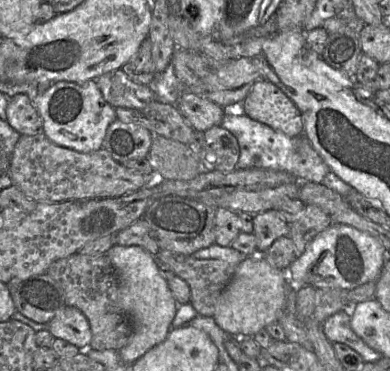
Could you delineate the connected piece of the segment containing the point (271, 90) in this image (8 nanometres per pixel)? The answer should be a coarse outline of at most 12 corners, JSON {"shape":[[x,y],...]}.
{"shape":[[267,79],[243,101],[251,119],[303,134],[293,101]]}

